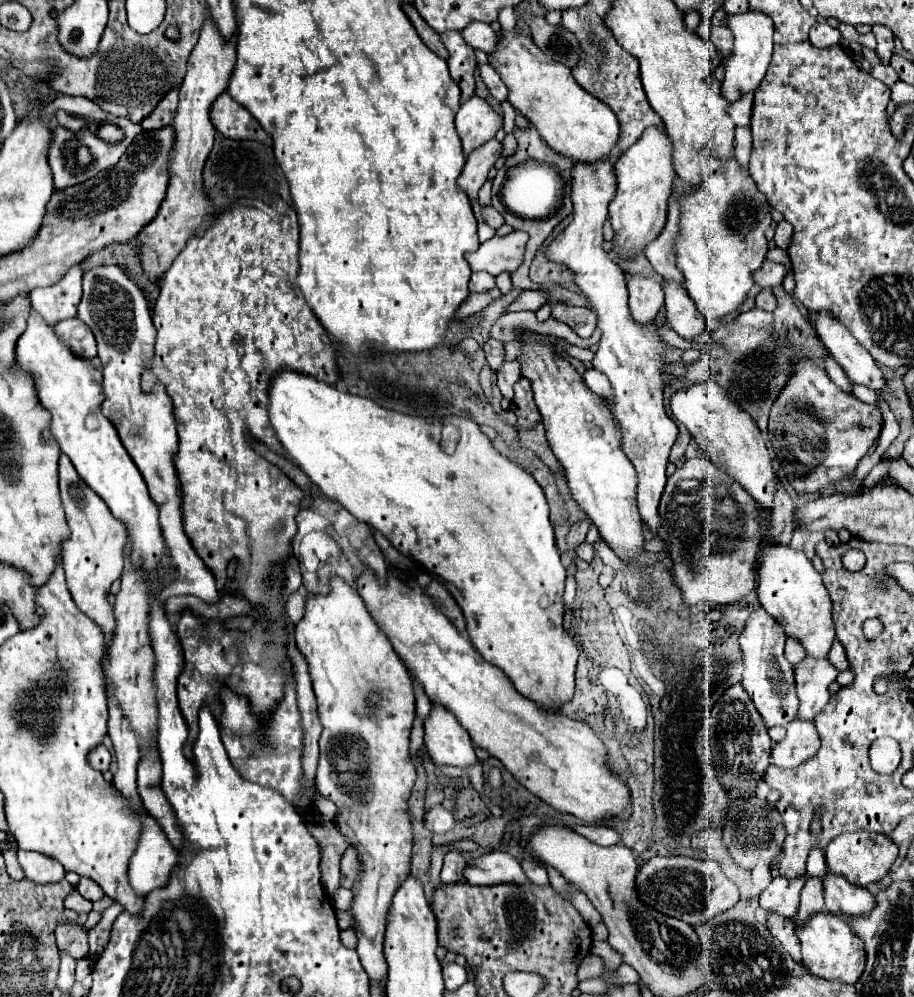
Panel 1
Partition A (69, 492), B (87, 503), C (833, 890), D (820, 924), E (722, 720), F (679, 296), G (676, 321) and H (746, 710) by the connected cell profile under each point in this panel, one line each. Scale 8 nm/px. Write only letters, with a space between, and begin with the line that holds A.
A B
C
D
E H
F G

